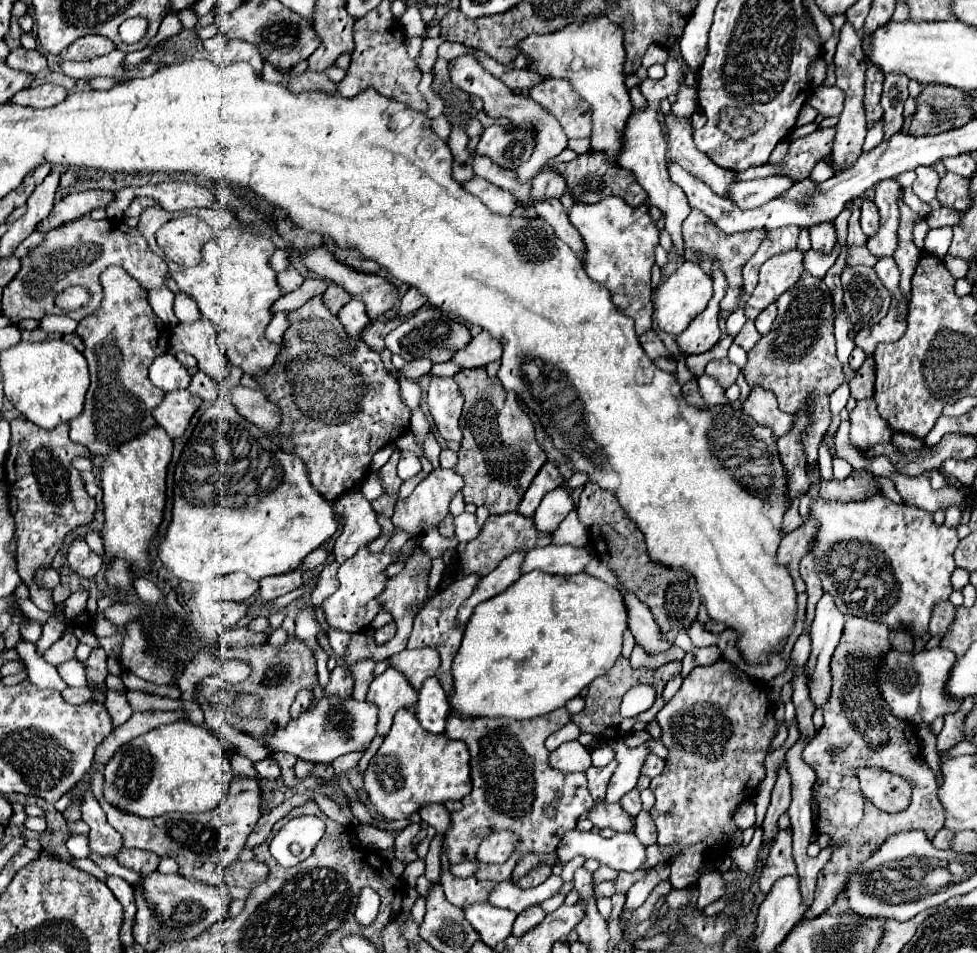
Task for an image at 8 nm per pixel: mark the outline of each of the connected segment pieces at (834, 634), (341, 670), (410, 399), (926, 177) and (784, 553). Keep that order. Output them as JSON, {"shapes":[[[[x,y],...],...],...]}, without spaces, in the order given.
{"shapes":[[[[827,591],[817,603],[815,619],[811,623],[811,657],[807,661],[809,677],[811,677],[811,699],[815,707],[821,707],[827,701],[831,689],[831,675],[829,675],[829,661],[839,645],[841,631],[843,631],[845,615],[835,607],[835,601]]],[[[337,665],[337,667],[331,671],[331,679],[329,679],[327,687],[325,687],[325,693],[327,693],[327,695],[337,693],[341,699],[347,699],[347,697],[351,697],[353,683],[355,683],[355,681],[353,681],[353,677],[349,675],[349,671],[347,671],[345,667]]],[[[399,379],[399,385],[401,385],[401,399],[403,399],[403,403],[411,411],[419,409],[419,405],[421,405],[421,387],[415,381],[411,381],[411,379]]],[[[919,166],[915,169],[917,178],[912,185],[913,192],[925,203],[929,203],[936,198],[937,187],[940,176],[929,166]]],[[[805,519],[795,531],[787,533],[779,545],[777,551],[777,561],[789,567],[791,577],[795,579],[795,589],[799,593],[805,591],[805,583],[799,575],[799,561],[803,559],[803,555],[809,553],[809,549],[815,545],[815,535],[817,535],[817,521],[813,519]]]]}

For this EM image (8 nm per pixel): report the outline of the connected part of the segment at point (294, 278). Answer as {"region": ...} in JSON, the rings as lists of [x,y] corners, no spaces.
{"region":[[[289,267],[287,271],[283,271],[283,273],[277,275],[277,283],[279,283],[279,287],[281,287],[283,293],[295,291],[303,281],[305,281],[305,277],[295,267]]]}

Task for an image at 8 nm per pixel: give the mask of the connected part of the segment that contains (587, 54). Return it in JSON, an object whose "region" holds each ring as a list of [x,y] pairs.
{"region":[[[591,15],[591,19],[579,19],[563,31],[551,35],[529,35],[519,41],[517,49],[527,57],[529,71],[539,73],[541,77],[567,79],[573,91],[591,105],[593,109],[593,133],[591,149],[605,151],[611,161],[621,147],[623,125],[633,111],[629,93],[625,87],[625,47],[623,47],[623,29],[617,23],[611,23],[605,15]]]}

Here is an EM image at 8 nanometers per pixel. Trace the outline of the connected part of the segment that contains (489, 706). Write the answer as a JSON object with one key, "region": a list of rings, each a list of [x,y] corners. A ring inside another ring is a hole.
{"region":[[[525,573],[503,593],[479,603],[465,625],[463,643],[453,661],[455,693],[449,701],[451,709],[465,717],[533,719],[547,715],[577,697],[583,687],[613,667],[621,655],[623,633],[627,629],[627,609],[623,607],[623,593],[617,587],[587,573]]]}

